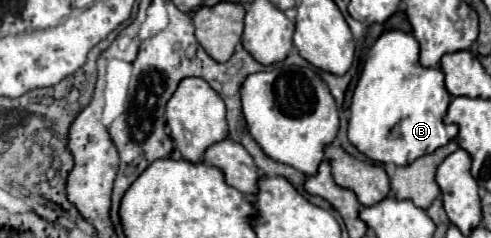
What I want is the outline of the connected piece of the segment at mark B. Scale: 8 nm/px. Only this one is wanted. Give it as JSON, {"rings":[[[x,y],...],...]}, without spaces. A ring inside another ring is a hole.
{"rings":[[[388,30],[370,48],[366,64],[362,68],[362,72],[392,72],[392,76],[404,76],[404,84],[400,84],[400,96],[396,96],[396,104],[400,104],[400,120],[396,120],[396,124],[388,128],[388,132],[360,124],[360,116],[356,116],[356,104],[350,106],[352,114],[348,120],[348,140],[376,162],[396,166],[412,164],[416,158],[448,144],[458,134],[458,128],[454,124],[444,122],[444,114],[450,104],[450,94],[444,86],[444,74],[440,68],[424,68],[418,62],[418,48],[420,44],[416,44],[416,38],[412,34],[406,34],[402,30]],[[396,126],[398,136],[392,138],[390,132]]]}

